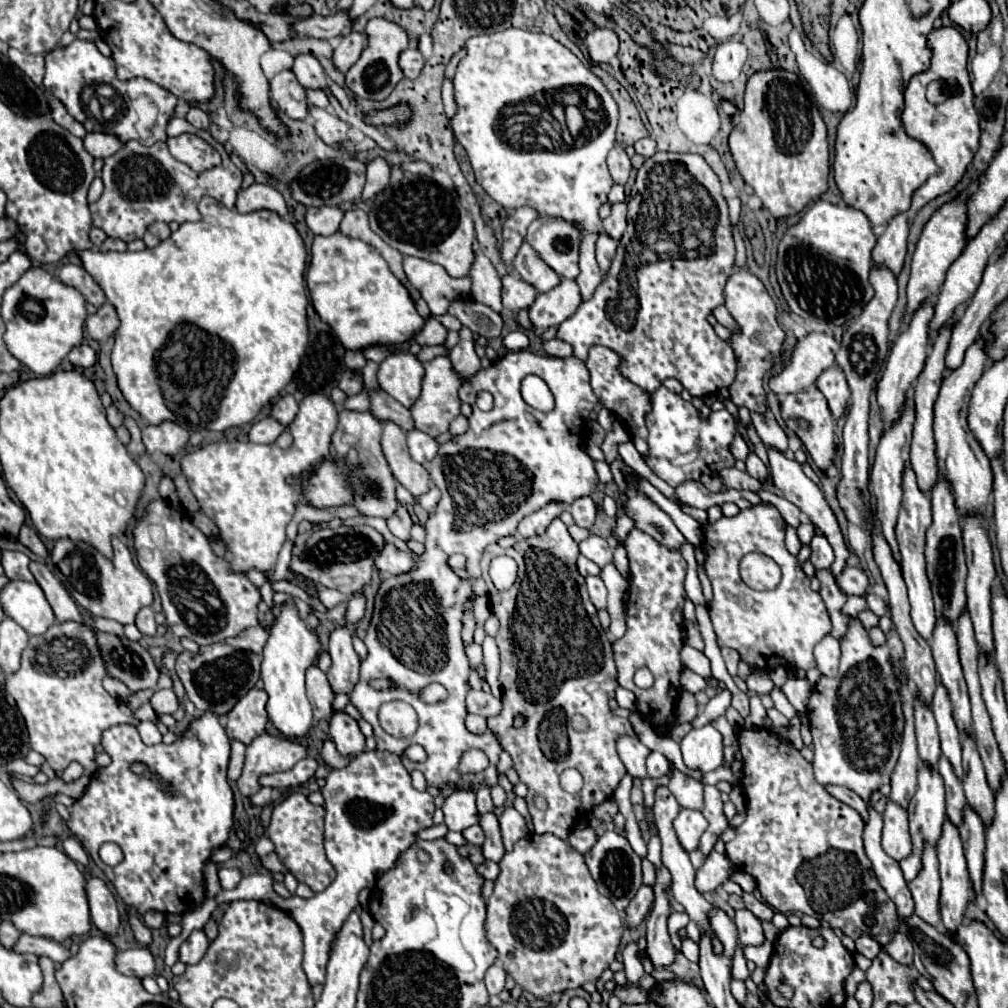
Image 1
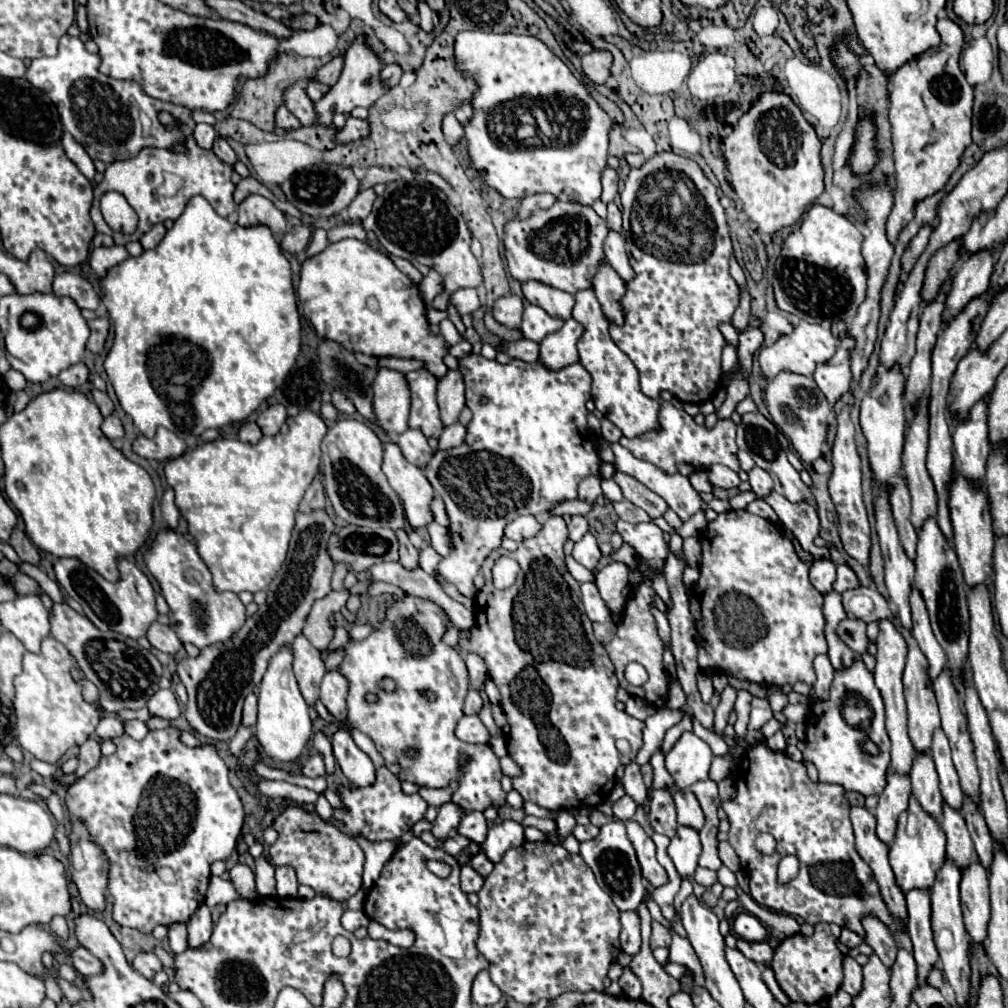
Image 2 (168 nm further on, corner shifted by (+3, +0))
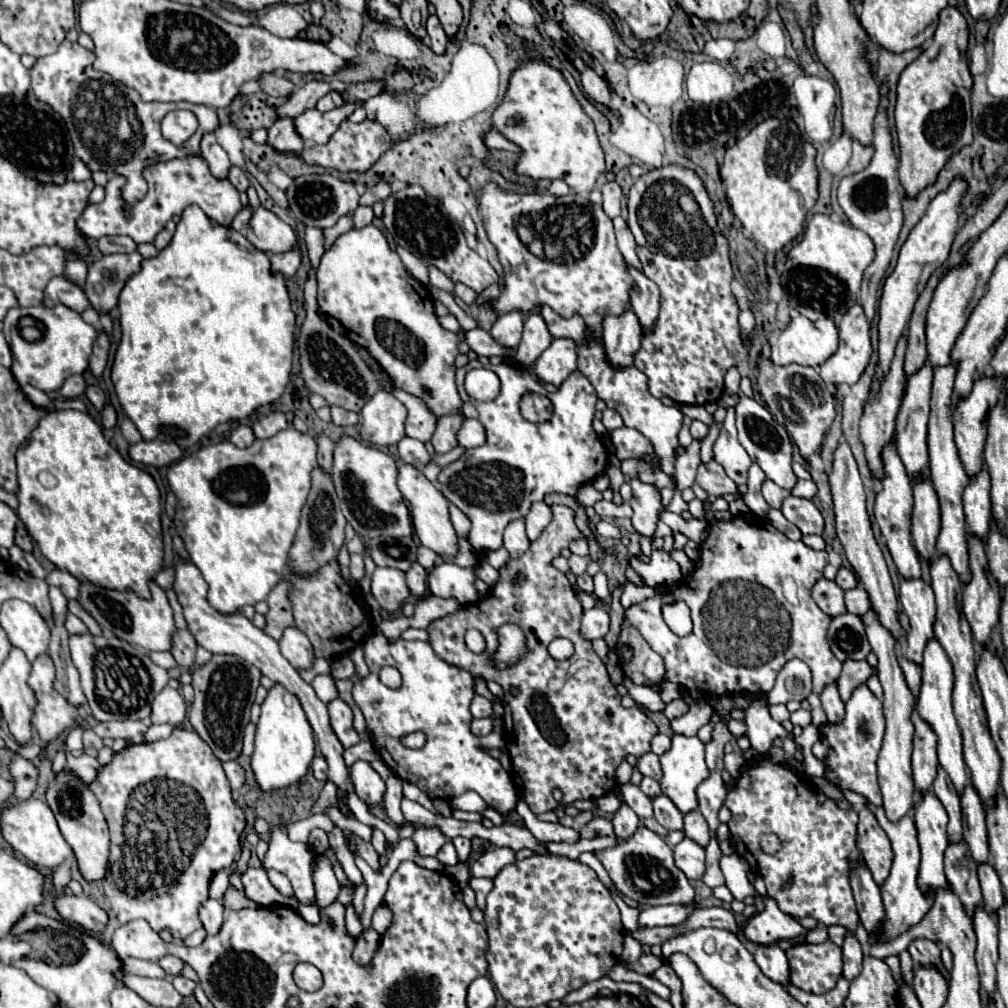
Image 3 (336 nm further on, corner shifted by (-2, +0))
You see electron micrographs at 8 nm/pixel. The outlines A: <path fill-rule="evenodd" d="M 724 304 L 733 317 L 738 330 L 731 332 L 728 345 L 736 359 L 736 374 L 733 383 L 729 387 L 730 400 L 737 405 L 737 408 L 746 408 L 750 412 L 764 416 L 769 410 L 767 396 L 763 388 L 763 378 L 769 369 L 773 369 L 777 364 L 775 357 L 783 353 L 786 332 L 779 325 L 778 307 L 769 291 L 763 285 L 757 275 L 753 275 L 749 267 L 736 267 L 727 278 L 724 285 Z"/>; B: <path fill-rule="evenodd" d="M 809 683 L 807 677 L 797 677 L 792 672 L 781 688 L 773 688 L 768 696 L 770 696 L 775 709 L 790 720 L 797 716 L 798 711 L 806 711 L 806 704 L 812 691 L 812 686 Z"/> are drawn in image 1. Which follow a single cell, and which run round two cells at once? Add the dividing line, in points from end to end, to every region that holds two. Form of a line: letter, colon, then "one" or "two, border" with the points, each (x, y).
A: one
B: two, border (781, 688), (780, 690), (788, 701), (798, 710)

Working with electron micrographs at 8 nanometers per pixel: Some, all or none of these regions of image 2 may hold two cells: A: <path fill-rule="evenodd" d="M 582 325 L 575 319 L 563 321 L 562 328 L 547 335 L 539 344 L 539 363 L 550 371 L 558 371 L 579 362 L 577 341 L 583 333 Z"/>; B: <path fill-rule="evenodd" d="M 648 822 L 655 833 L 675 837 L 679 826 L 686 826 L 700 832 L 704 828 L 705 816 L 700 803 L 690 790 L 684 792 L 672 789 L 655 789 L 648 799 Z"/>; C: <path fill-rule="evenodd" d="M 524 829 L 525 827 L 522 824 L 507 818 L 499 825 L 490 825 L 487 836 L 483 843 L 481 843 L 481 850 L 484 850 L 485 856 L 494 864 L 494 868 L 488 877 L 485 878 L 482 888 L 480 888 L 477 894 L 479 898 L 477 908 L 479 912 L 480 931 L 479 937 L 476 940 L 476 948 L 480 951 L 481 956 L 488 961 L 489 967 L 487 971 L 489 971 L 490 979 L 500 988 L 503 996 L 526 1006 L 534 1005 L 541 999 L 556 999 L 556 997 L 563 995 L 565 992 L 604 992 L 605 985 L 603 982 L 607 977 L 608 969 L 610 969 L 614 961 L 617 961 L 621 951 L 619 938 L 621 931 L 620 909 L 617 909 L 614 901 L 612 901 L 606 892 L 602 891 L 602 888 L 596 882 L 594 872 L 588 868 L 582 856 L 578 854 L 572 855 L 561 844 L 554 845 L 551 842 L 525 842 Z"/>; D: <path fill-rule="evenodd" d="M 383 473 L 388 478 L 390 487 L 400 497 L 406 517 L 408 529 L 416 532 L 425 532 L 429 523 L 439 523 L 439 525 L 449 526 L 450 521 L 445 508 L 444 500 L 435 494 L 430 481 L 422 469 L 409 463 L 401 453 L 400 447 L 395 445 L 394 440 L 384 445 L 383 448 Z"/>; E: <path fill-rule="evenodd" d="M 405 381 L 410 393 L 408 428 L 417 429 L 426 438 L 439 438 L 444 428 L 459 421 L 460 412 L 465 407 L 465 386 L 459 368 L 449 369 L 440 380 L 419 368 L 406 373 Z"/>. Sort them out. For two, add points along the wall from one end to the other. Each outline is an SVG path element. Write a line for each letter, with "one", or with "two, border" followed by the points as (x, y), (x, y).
A: one
B: two, border (674, 791), (672, 797), (676, 821), (679, 825)
C: two, border (524, 841), (518, 847), (510, 848), (494, 864)
D: two, border (435, 494), (430, 503), (430, 509), (435, 521)
E: two, border (438, 380), (436, 403), (439, 408), (439, 419), (444, 427)

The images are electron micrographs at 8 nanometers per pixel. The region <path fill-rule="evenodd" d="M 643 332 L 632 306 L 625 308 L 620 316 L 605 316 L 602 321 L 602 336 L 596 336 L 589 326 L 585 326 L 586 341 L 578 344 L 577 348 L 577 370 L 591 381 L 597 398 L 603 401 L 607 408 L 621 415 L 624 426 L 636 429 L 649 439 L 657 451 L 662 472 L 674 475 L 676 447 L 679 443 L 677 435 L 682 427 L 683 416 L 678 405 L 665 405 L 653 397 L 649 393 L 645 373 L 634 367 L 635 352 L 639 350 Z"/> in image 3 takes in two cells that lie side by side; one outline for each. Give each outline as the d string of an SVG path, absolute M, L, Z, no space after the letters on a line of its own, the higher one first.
M632 306L625 308L620 316L605 316L602 321L602 338L607 359L613 365L634 365L635 352L639 350L643 332Z
M585 326L584 344L578 344L577 370L581 371L593 384L597 398L603 401L607 408L617 411L623 419L624 426L636 429L645 435L658 454L659 466L662 472L675 474L676 447L678 447L678 433L683 423L679 406L665 405L661 400L653 397L648 390L648 379L634 367L613 365L605 354L605 344L602 336L596 336L589 326Z

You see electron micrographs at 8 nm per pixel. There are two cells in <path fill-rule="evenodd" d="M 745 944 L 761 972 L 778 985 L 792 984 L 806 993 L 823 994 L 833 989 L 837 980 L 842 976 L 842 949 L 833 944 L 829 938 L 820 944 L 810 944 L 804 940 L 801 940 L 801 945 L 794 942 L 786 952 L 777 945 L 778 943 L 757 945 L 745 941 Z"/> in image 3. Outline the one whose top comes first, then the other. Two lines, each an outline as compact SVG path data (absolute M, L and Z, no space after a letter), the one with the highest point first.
M827 939L820 944L810 944L801 940L801 945L794 942L786 951L788 957L790 984L806 993L823 994L829 992L842 976L843 956L842 949L833 941Z
M745 941L745 944L748 951L753 955L753 960L765 976L778 985L790 984L788 957L786 957L786 952L777 945L778 943L757 945Z

